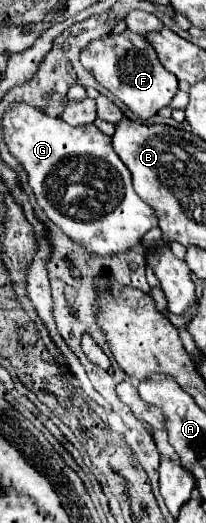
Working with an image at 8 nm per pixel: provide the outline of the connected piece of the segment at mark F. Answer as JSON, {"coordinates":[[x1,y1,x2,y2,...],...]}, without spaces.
{"coordinates":[[129,30,123,34,109,34,105,38,93,40,81,52,79,60,83,68,89,70,101,86,111,90,125,106,129,106,133,114,143,120,169,106,177,92,177,78,163,68,153,46,143,36,133,34]]}

